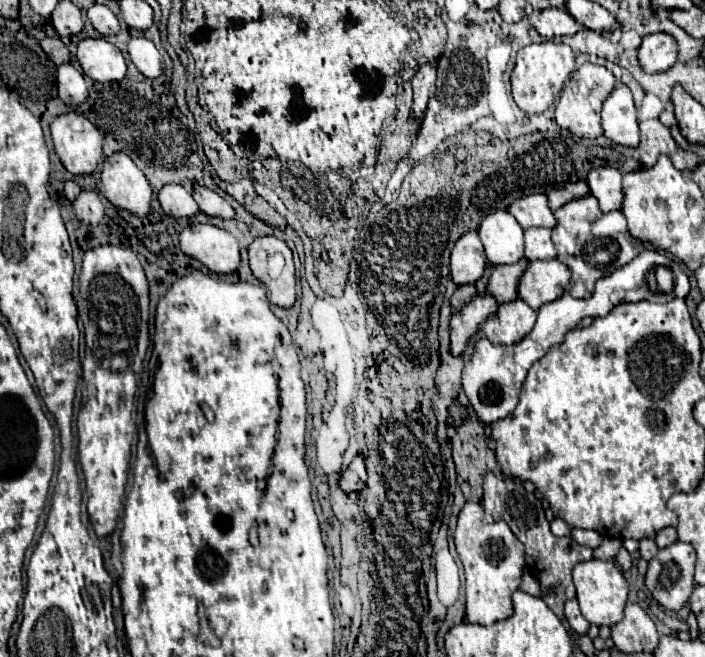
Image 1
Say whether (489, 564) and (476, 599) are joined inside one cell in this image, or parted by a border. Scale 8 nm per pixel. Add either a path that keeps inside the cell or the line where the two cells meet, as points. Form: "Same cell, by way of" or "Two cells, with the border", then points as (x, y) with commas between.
Same cell, by way of (479, 599)

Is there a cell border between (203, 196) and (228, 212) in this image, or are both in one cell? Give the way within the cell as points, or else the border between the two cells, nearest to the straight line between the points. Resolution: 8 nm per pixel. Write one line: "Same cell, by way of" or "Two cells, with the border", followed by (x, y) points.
Same cell, by way of (216, 205)

